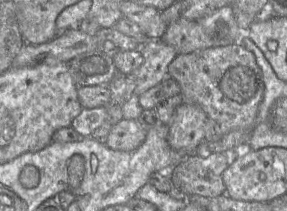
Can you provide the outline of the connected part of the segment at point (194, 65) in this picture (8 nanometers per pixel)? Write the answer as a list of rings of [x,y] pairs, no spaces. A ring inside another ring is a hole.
[[[234,43],[227,46],[213,46],[207,49],[197,50],[188,54],[178,54],[168,66],[168,76],[175,79],[178,82],[181,88],[180,95],[183,99],[183,103],[198,105],[206,113],[207,123],[204,135],[206,142],[219,141],[223,136],[232,131],[241,131],[247,132],[247,148],[248,148],[248,141],[251,138],[252,132],[257,124],[258,108],[263,99],[265,89],[262,71],[258,66],[255,56],[252,52],[244,48],[242,45]]]

